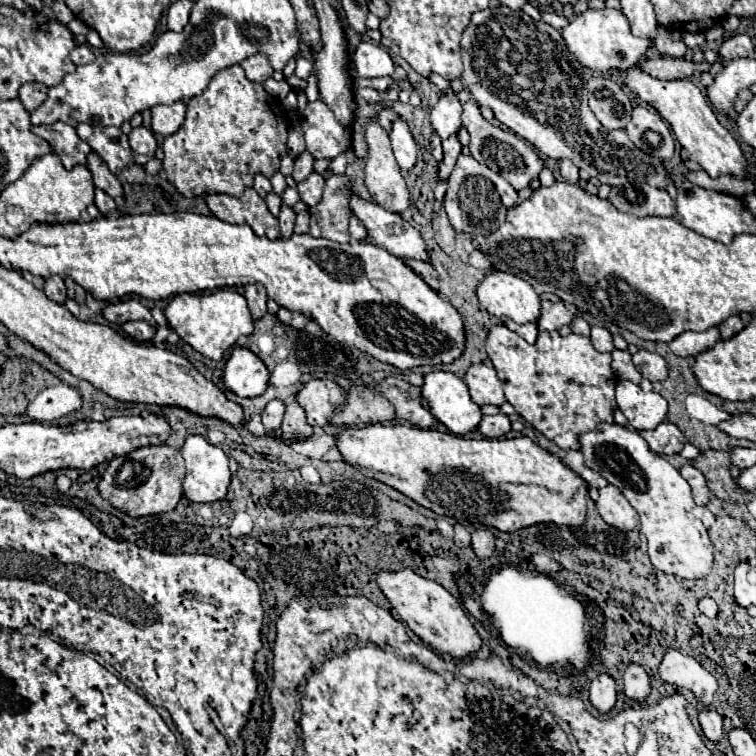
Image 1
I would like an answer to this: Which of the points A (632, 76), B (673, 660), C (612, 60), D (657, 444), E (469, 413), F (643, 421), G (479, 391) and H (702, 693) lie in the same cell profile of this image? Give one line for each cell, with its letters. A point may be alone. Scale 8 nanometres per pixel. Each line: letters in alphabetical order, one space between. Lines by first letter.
A
B H
C
D
E
F
G

